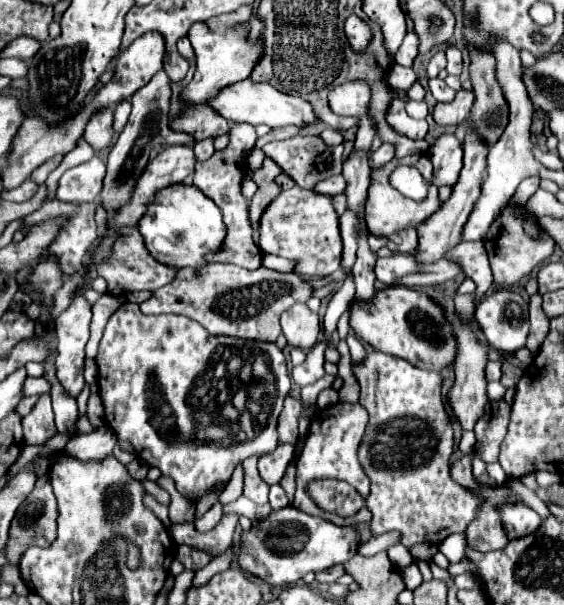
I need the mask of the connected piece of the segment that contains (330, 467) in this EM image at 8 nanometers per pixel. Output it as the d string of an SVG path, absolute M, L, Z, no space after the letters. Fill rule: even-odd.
M335 403L331 407L325 407L323 411L319 409L313 417L311 417L311 425L309 425L309 435L303 443L303 449L297 457L297 493L295 493L295 501L293 505L309 515L317 515L317 517L323 517L335 525L359 525L363 521L371 521L371 511L367 511L367 507L359 509L353 517L349 519L341 519L339 515L335 513L329 513L329 511L323 511L313 499L311 495L307 493L307 485L309 481L313 479L341 479L341 481L347 481L349 485L353 485L353 489L357 489L357 493L361 493L363 499L367 499L369 495L369 477L365 475L359 459L357 459L357 451L359 451L359 445L361 445L361 437L365 433L365 427L367 427L367 411L355 403Z

